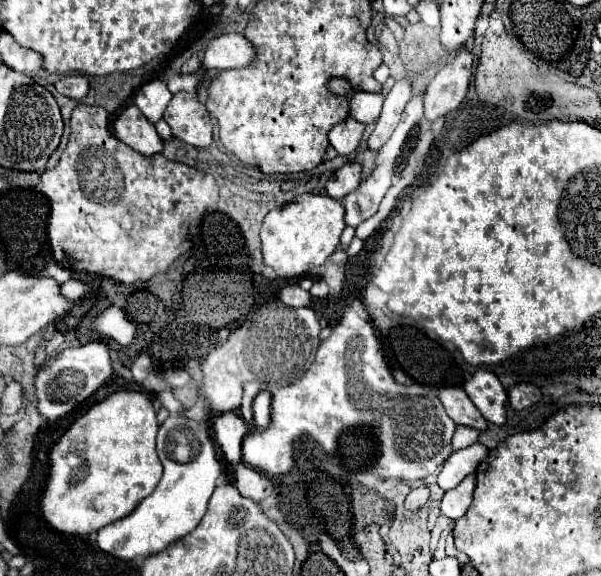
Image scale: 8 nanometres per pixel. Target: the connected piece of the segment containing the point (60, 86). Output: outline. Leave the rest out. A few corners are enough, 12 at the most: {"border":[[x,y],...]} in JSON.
{"border":[[66,74],[56,90],[72,100],[88,94],[84,74]]}

